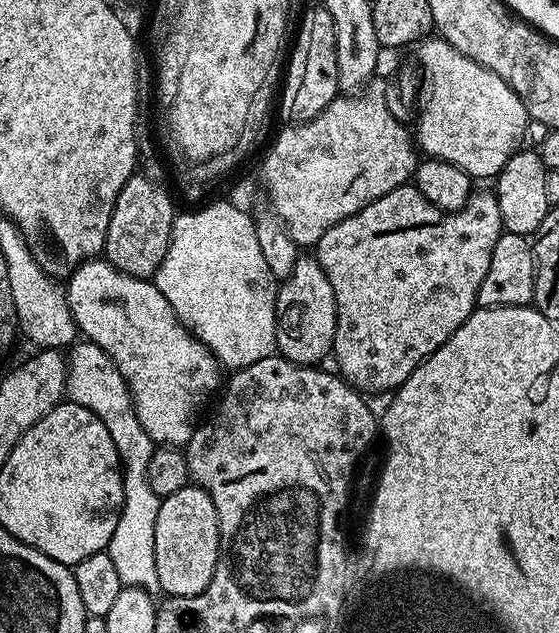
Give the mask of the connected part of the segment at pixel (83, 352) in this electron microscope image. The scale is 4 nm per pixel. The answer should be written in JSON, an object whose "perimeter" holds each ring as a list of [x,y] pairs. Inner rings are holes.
{"perimeter":[[[81,339],[68,350],[67,353],[67,393],[72,401],[87,407],[99,419],[103,419],[103,427],[111,431],[111,440],[115,443],[115,451],[121,460],[121,478],[123,479],[123,499],[121,514],[115,523],[115,535],[111,535],[111,543],[107,552],[111,555],[111,563],[119,570],[122,586],[133,586],[145,589],[149,594],[156,594],[159,590],[159,575],[155,575],[155,519],[159,519],[161,497],[151,491],[151,483],[147,483],[147,463],[151,463],[155,443],[143,431],[143,423],[133,410],[133,400],[129,394],[129,384],[117,369],[117,365],[103,350],[88,339]]]}

